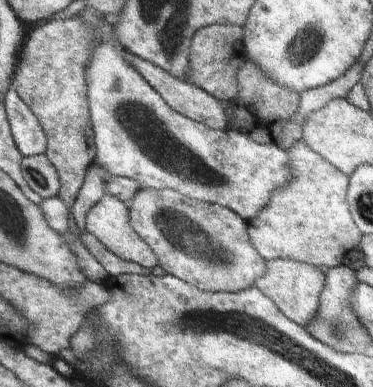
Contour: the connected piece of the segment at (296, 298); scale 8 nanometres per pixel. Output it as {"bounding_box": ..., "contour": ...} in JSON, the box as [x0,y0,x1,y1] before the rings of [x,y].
{"bounding_box":[254,258,326,328],"contour":[[[275,258],[265,262],[266,272],[254,281],[254,286],[262,291],[292,322],[307,328],[316,318],[319,296],[326,284],[325,274],[308,263],[294,262],[292,259]]]}

